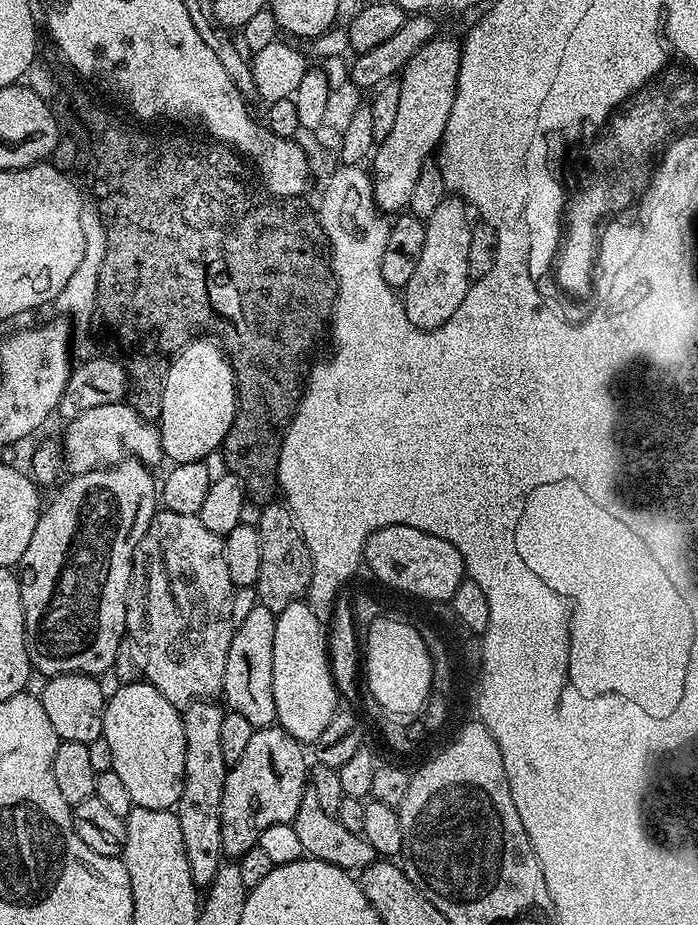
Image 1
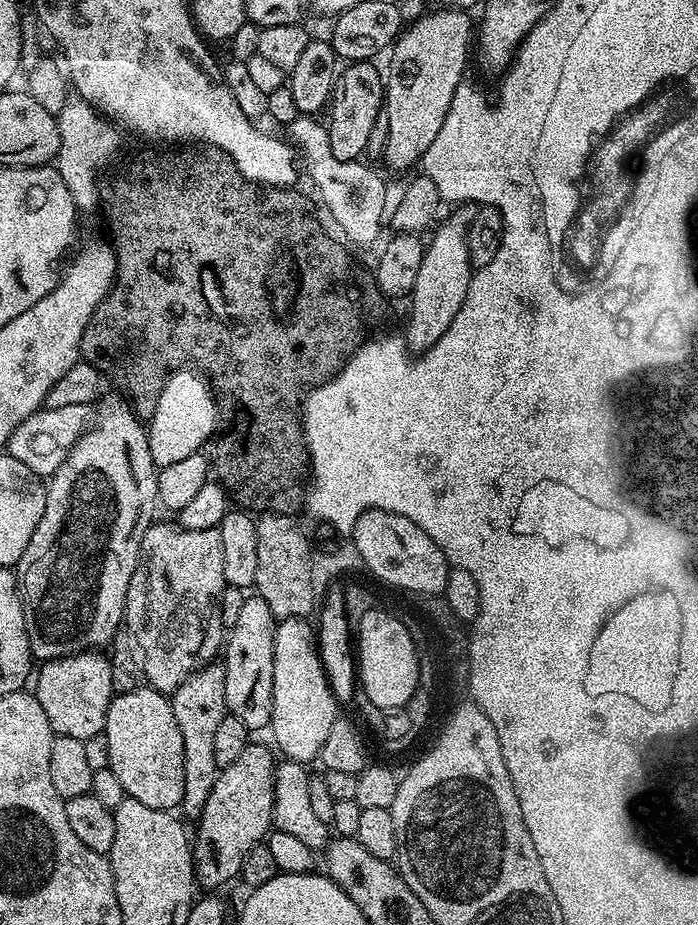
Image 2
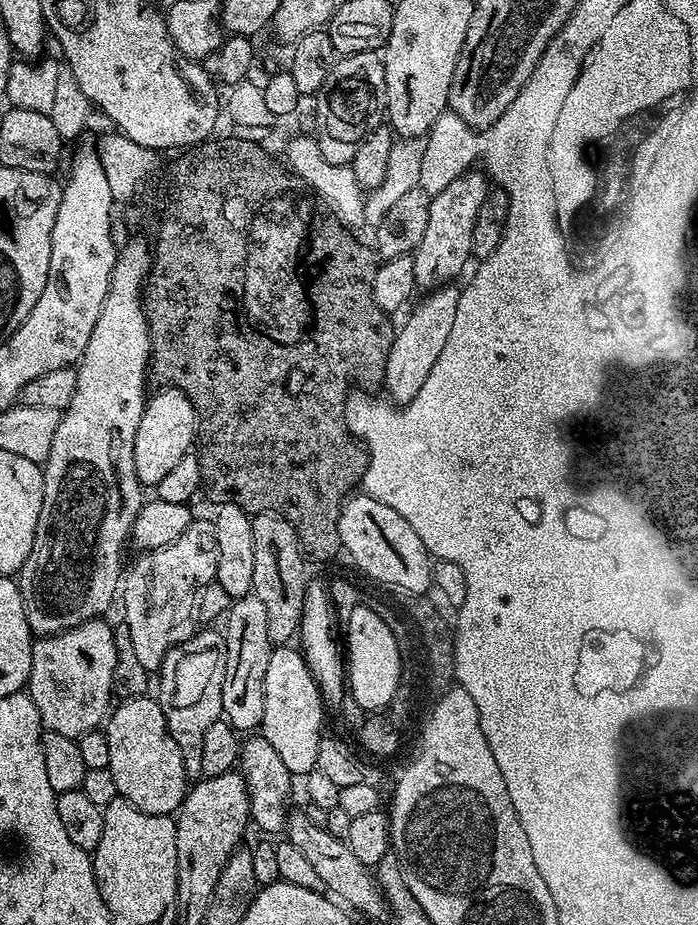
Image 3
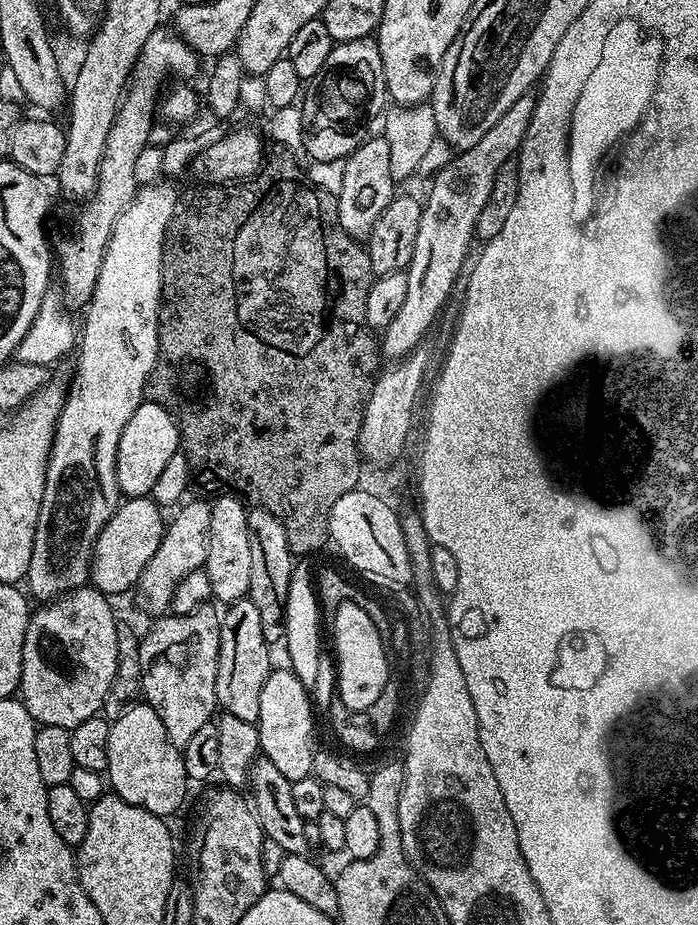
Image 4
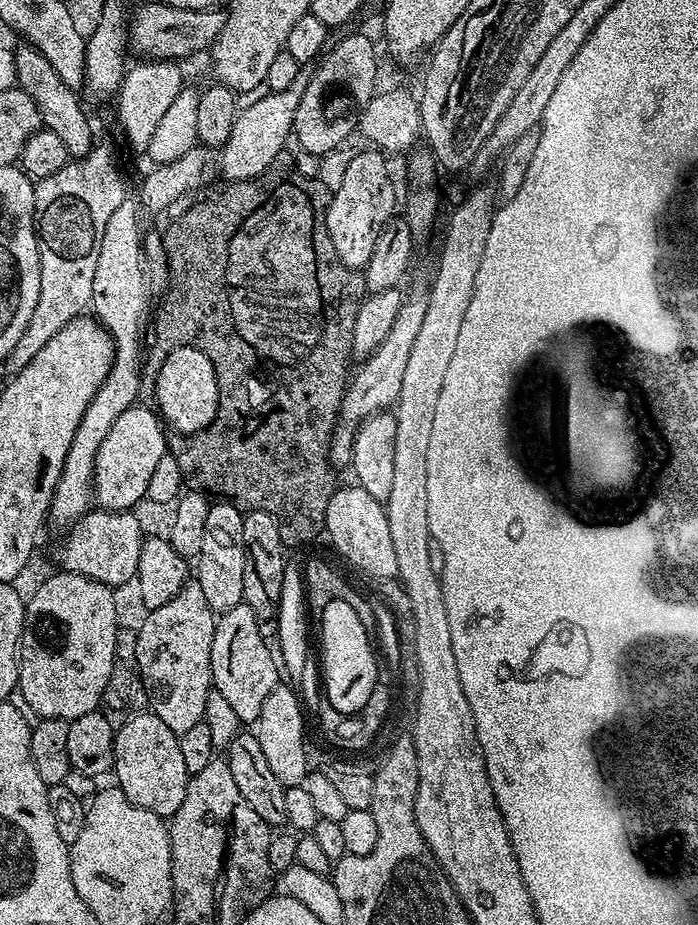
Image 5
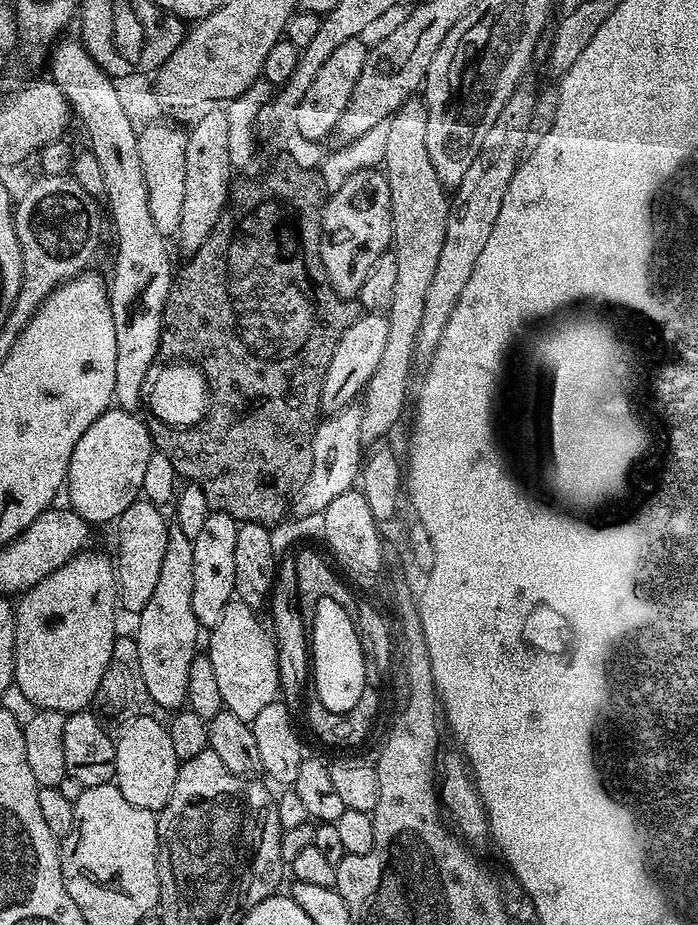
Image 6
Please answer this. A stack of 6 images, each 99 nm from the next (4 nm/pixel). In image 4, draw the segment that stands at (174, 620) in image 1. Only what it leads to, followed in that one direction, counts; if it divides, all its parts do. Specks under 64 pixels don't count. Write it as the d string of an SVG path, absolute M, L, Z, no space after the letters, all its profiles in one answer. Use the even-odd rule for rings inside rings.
M207 499L205 501L191 500L181 503L175 509L176 517L173 520L171 517L167 521L162 542L158 546L158 550L154 550L154 558L150 558L146 570L142 570L140 581L136 583L134 589L137 606L142 611L149 612L152 618L159 618L171 609L178 584L191 572L201 571L206 562L212 505Z

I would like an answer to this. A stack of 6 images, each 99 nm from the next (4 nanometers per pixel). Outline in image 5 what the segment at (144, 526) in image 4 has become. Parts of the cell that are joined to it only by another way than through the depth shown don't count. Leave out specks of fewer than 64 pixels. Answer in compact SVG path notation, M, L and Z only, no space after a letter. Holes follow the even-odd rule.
M89 510L87 514L67 529L64 541L60 544L56 556L60 559L59 567L65 572L73 572L74 574L82 574L88 576L92 580L97 580L108 585L109 588L119 589L119 584L131 585L136 579L136 571L138 570L138 554L146 539L146 532L140 529L140 520L136 517L135 511L126 512L110 512L107 510Z

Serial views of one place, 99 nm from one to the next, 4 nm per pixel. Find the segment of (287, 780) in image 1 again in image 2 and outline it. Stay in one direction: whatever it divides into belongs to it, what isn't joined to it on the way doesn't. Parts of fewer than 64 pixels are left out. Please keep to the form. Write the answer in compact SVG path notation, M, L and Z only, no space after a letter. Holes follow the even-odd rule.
M249 742L246 750L228 768L219 769L214 790L210 790L210 798L206 798L206 806L198 817L200 824L194 828L194 847L192 849L192 863L194 865L194 880L204 890L220 890L223 884L228 884L239 877L242 866L246 862L246 854L254 850L267 837L273 827L272 811L276 805L276 765L277 757L273 749L264 744Z

